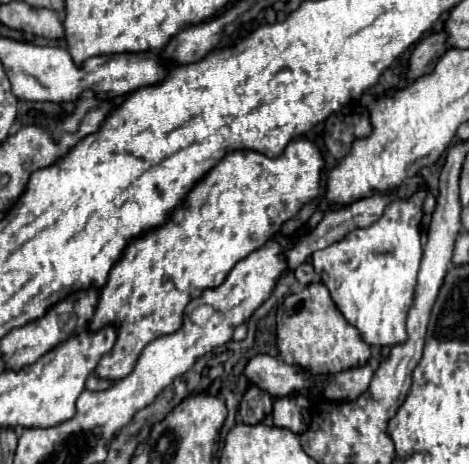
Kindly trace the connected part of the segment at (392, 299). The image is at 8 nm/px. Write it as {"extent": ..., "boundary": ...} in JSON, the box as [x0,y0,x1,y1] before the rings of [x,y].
{"extent":[311,188,427,346],"boundary":[[[419,188],[409,198],[395,198],[385,206],[383,216],[373,222],[369,228],[357,228],[351,230],[341,242],[335,242],[323,250],[317,250],[317,254],[311,256],[313,268],[321,276],[323,284],[329,288],[333,302],[341,310],[341,314],[347,318],[349,324],[353,324],[363,340],[371,346],[393,346],[399,342],[405,342],[407,330],[405,330],[405,318],[409,312],[409,306],[413,302],[413,292],[417,286],[417,272],[421,262],[421,232],[419,224],[423,218],[423,200],[427,196],[427,188]]]}

